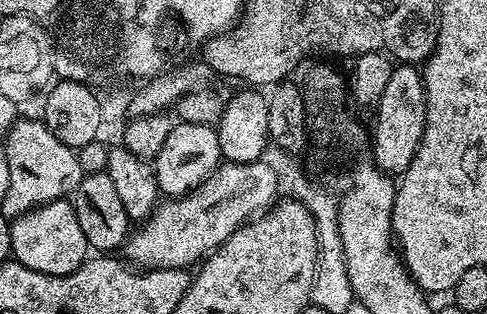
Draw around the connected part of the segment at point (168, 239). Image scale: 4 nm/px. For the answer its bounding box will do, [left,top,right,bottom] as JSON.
[122,161,280,269]

